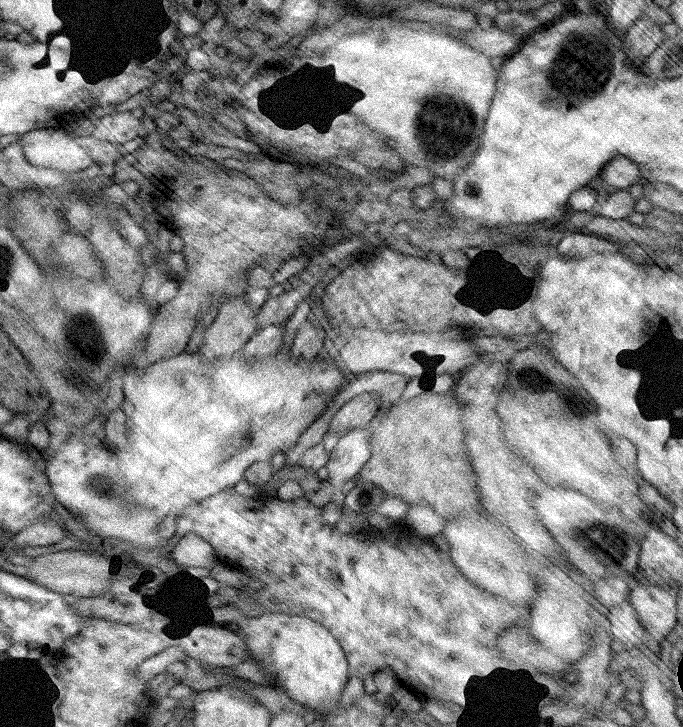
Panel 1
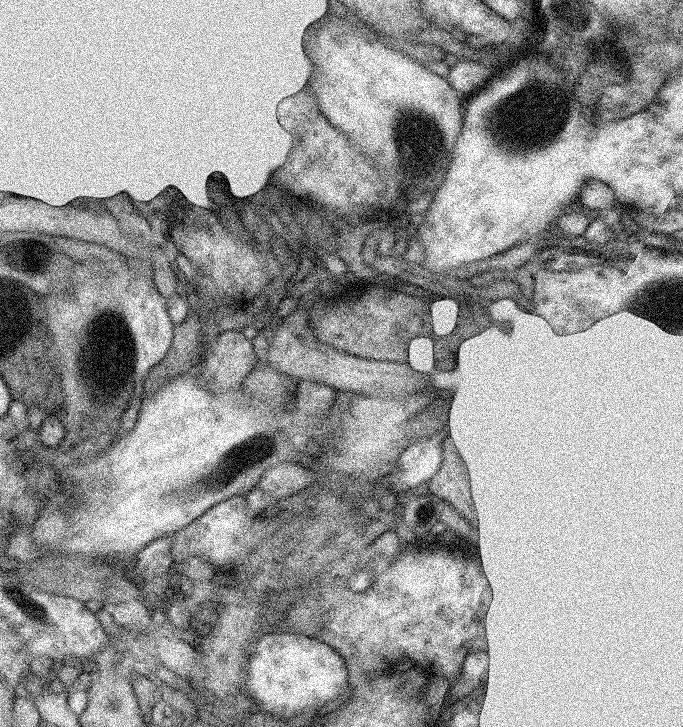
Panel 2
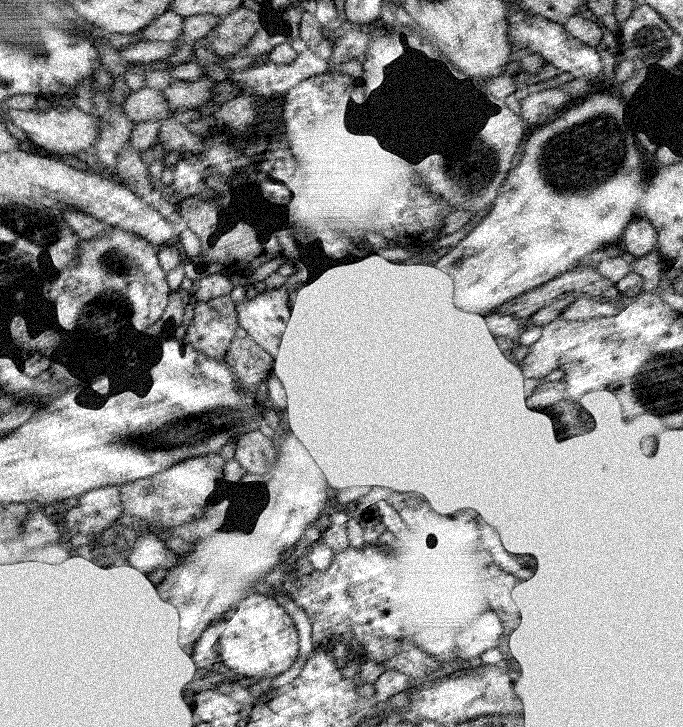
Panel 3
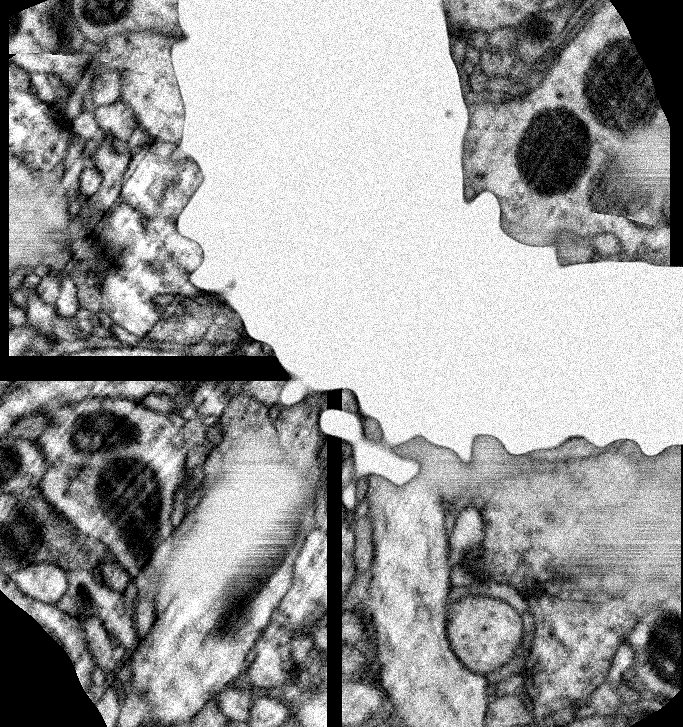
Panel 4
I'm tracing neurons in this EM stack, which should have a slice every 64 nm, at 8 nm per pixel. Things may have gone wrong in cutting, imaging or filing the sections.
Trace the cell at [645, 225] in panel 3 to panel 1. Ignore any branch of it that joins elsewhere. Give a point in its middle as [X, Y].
[623, 174]

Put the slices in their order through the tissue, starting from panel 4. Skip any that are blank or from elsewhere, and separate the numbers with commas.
4, 3, 2, 1

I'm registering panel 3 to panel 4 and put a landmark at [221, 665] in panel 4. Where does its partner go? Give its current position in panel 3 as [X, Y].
[44, 487]

